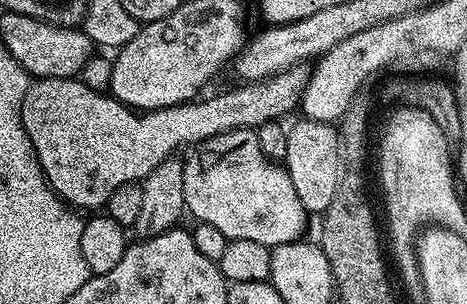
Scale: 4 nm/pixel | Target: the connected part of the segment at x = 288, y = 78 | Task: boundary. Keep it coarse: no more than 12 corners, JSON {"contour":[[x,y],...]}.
{"contour":[[306,63],[142,112],[81,79],[31,80],[46,182],[98,211],[180,145],[302,104]]}

